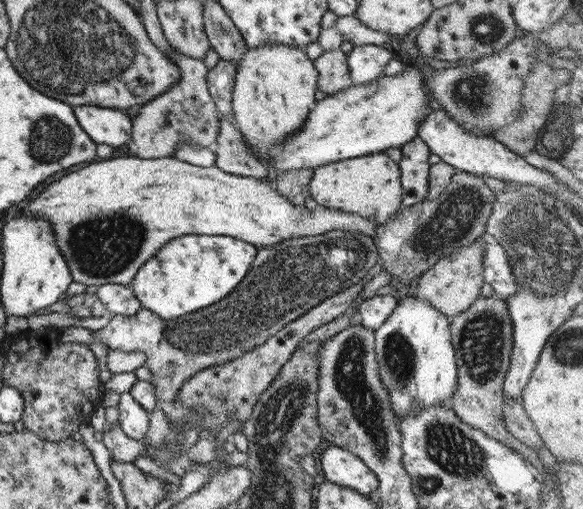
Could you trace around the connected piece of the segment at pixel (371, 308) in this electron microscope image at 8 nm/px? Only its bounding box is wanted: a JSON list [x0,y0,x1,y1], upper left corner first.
[355,295,398,331]

